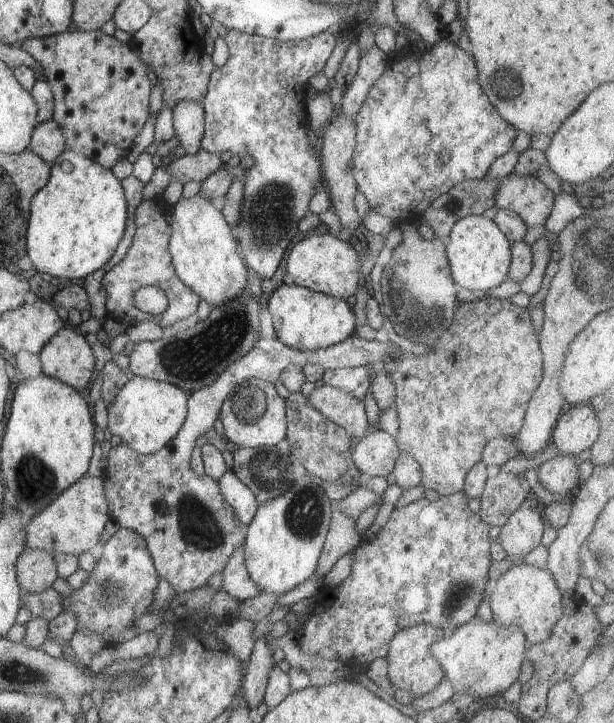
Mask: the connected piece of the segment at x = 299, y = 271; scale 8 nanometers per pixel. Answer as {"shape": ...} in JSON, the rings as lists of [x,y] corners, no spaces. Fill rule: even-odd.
{"shape":[[[313,235],[304,238],[290,250],[286,258],[286,268],[288,274],[294,278],[294,285],[345,301],[350,296],[354,296],[358,290],[358,282],[362,274],[360,267],[360,258],[352,245],[332,235]]]}

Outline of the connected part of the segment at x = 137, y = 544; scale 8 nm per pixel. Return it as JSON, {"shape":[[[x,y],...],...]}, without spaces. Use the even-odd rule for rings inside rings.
{"shape":[[[120,527],[120,530],[115,532],[103,544],[103,554],[89,572],[85,583],[79,589],[74,589],[69,596],[60,594],[63,601],[61,613],[70,608],[73,609],[77,620],[76,632],[82,632],[83,635],[100,635],[105,640],[106,646],[122,644],[139,635],[138,627],[135,627],[135,621],[152,604],[154,590],[156,590],[158,582],[160,582],[158,575],[150,551],[147,549],[146,541],[137,532]]]}

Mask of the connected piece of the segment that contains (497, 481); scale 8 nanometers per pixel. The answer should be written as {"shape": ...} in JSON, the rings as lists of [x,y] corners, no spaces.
{"shape":[[[500,471],[496,476],[487,478],[481,497],[478,514],[491,528],[503,527],[510,515],[520,508],[526,500],[526,488],[518,475]]]}

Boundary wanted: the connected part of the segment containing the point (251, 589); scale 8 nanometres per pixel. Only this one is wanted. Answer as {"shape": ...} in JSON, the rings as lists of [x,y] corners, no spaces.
{"shape":[[[243,546],[238,547],[233,552],[233,556],[230,557],[229,563],[222,573],[223,583],[221,589],[241,603],[258,596],[262,591],[257,584],[254,584],[247,571]]]}

